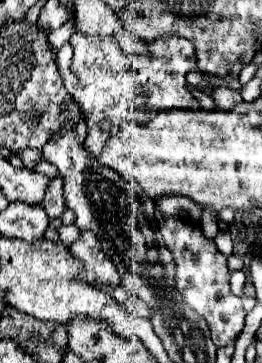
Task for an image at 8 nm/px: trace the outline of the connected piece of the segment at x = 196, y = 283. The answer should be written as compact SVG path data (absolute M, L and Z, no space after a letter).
M173 220L173 226L161 226L161 234L165 238L165 244L169 252L175 258L175 264L179 266L179 282L175 282L177 292L183 296L183 300L201 316L207 320L211 338L217 346L229 344L233 338L237 338L245 324L245 310L241 306L241 298L235 296L229 288L229 272L227 272L227 260L217 252L217 246L213 240L205 238L201 230L191 226L187 220Z

